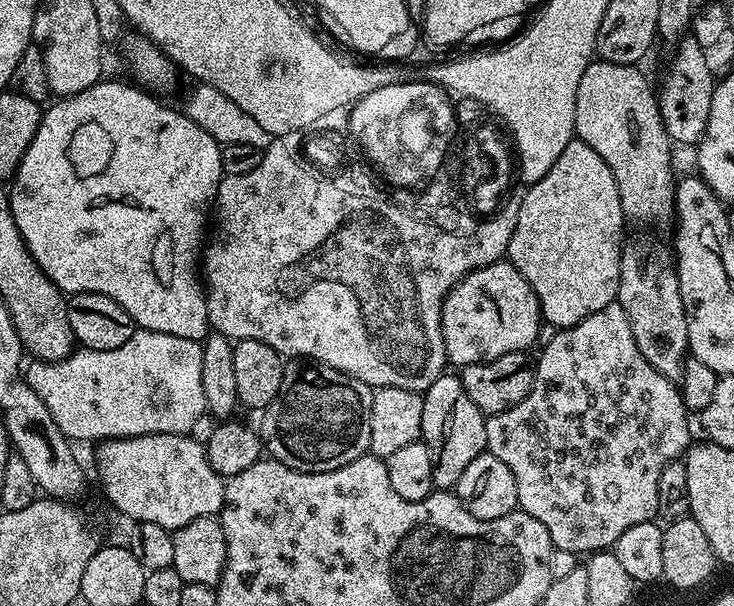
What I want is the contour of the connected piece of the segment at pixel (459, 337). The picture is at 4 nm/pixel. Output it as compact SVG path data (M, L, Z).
M507 259L496 260L490 266L482 266L469 276L464 276L448 292L442 306L442 338L446 346L448 364L463 366L481 364L494 358L502 358L502 354L528 352L531 344L540 336L540 303L526 278Z

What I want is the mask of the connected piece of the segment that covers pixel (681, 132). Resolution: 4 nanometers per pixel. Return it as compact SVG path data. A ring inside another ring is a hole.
M681 39L676 49L678 49L676 57L673 58L664 81L658 84L660 117L664 120L664 129L668 137L672 139L673 145L696 146L704 139L704 131L710 118L710 102L716 84L709 67L706 66L702 48L695 39Z

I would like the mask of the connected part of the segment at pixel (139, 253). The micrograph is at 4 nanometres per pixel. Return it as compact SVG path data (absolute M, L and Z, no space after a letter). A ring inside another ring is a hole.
M104 78L101 79L100 83L90 86L86 90L82 90L73 96L57 99L55 102L52 102L56 104L49 103L47 107L43 109L38 130L34 134L34 138L30 142L30 146L26 150L26 154L22 158L22 162L20 163L15 176L13 176L10 181L8 201L10 202L12 217L18 226L18 230L22 234L22 238L26 242L26 246L30 250L30 254L34 258L34 262L38 262L38 266L48 275L50 282L54 282L54 286L58 286L60 292L65 293L68 296L77 296L78 294L102 294L106 298L118 302L118 306L122 306L122 310L126 310L126 314L130 314L132 323L137 329L145 328L146 330L154 330L158 334L174 334L178 338L190 338L191 340L203 341L204 337L209 335L210 325L208 322L208 298L205 285L202 283L202 272L198 265L202 260L202 245L206 240L206 232L204 236L204 223L207 222L208 216L210 220L210 213L213 211L216 203L218 186L226 175L226 169L224 169L224 156L220 153L222 148L221 145L206 132L206 130L202 130L202 128L196 125L183 111L178 110L178 112L175 112L174 109L167 108L167 106L160 101L163 99L157 98L151 91L145 90L135 83L127 83L128 84L123 84L120 80L108 80L108 78Z

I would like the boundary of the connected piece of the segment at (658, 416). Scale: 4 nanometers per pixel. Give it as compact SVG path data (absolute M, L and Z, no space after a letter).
M616 302L607 304L602 310L582 318L569 328L562 328L551 333L548 345L544 348L540 360L535 361L536 377L534 386L518 406L514 406L505 412L499 412L496 416L486 419L486 442L487 451L493 452L502 462L506 462L510 474L514 474L514 483L518 486L518 508L519 511L530 514L530 518L538 518L542 526L552 539L553 549L561 548L567 552L577 554L591 554L601 550L611 549L622 533L630 530L630 526L638 526L638 522L652 520L657 515L658 506L658 478L662 478L662 470L671 464L673 460L679 460L687 453L690 447L688 440L688 416L689 409L684 407L684 398L681 389L673 381L668 380L658 372L642 356L634 340L634 333L630 328L630 321L626 318L626 311Z

